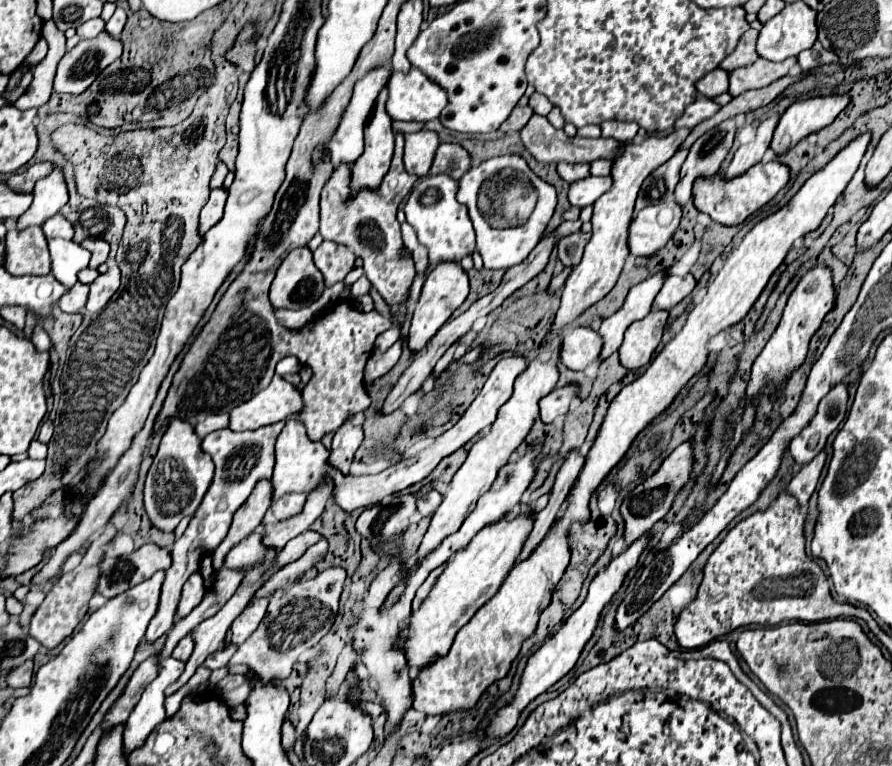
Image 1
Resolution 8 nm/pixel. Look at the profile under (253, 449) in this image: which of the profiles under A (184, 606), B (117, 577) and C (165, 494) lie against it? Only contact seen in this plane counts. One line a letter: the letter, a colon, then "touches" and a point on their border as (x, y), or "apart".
A: touches (181, 592)
B: touches (171, 561)
C: touches (212, 476)

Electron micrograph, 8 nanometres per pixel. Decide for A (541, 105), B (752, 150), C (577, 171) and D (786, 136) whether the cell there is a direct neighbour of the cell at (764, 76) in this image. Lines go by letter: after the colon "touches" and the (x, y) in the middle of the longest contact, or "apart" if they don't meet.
A: apart
B: apart
C: apart
D: apart

